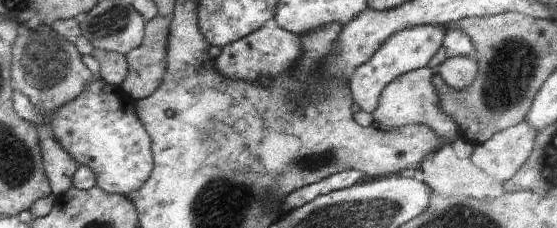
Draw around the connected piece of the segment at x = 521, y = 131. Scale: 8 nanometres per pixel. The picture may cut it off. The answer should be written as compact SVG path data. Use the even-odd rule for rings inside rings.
M524 120L514 127L495 133L488 141L477 144L469 158L484 173L504 183L530 157L536 134L536 129Z

